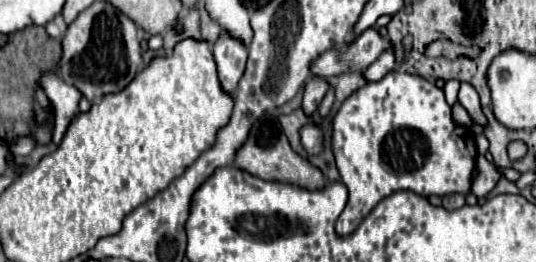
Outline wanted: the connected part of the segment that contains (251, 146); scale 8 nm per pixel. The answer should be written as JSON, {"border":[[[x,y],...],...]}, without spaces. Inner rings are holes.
{"border":[[[261,120],[261,124],[255,124],[255,128],[249,134],[247,144],[237,152],[235,158],[235,166],[241,170],[247,170],[249,174],[263,178],[263,180],[275,180],[275,182],[289,182],[307,190],[319,190],[325,186],[325,176],[323,172],[313,166],[311,162],[307,162],[305,158],[301,158],[297,152],[291,150],[287,136],[283,134],[281,126],[275,120]]]}

